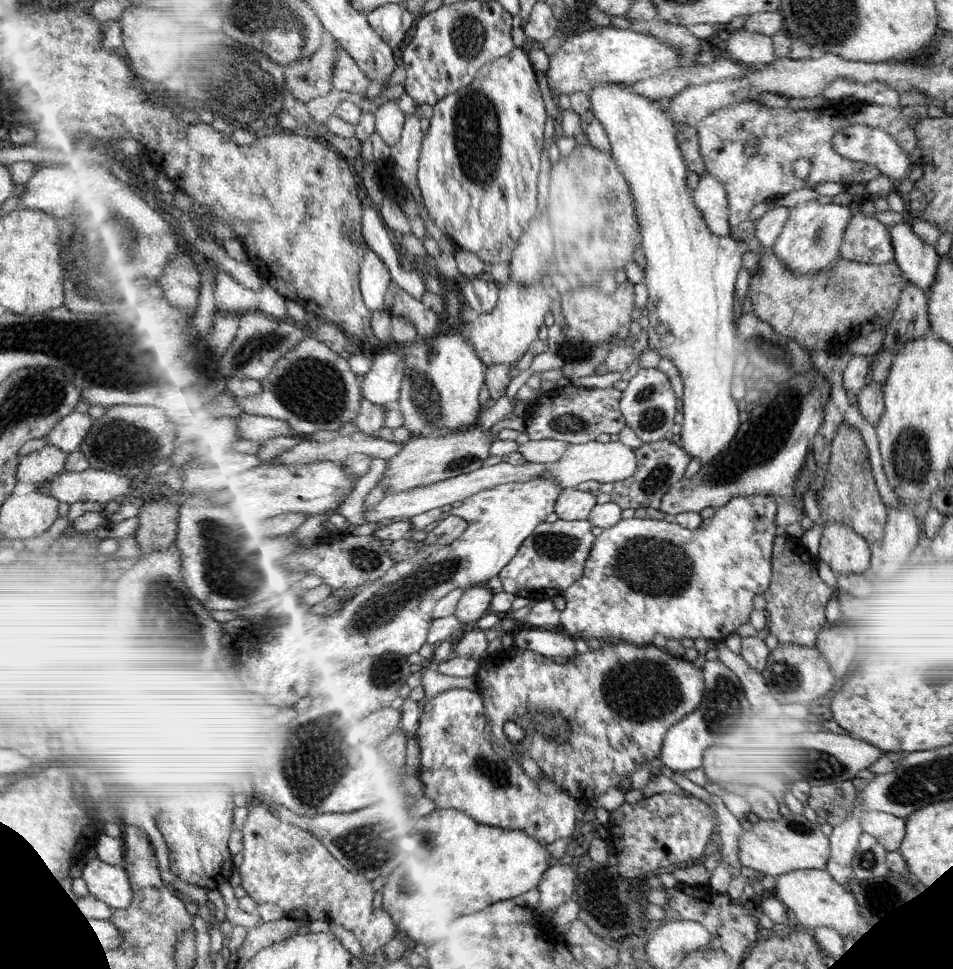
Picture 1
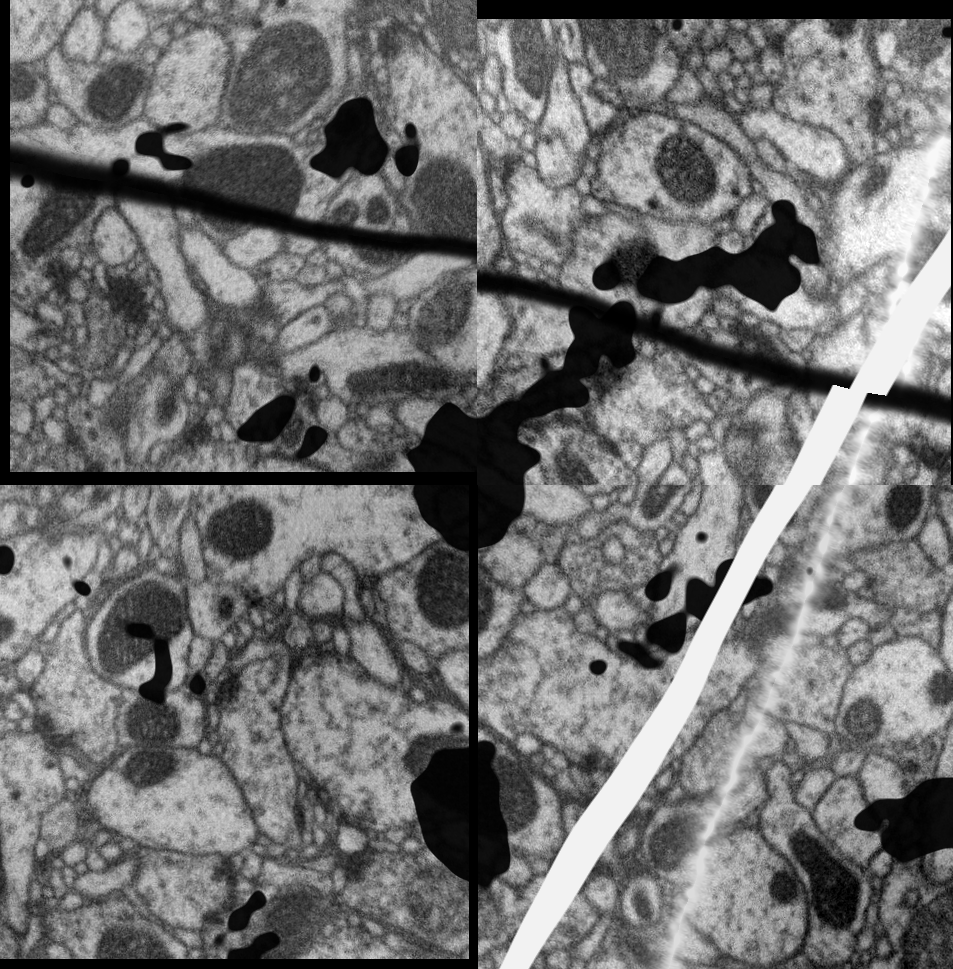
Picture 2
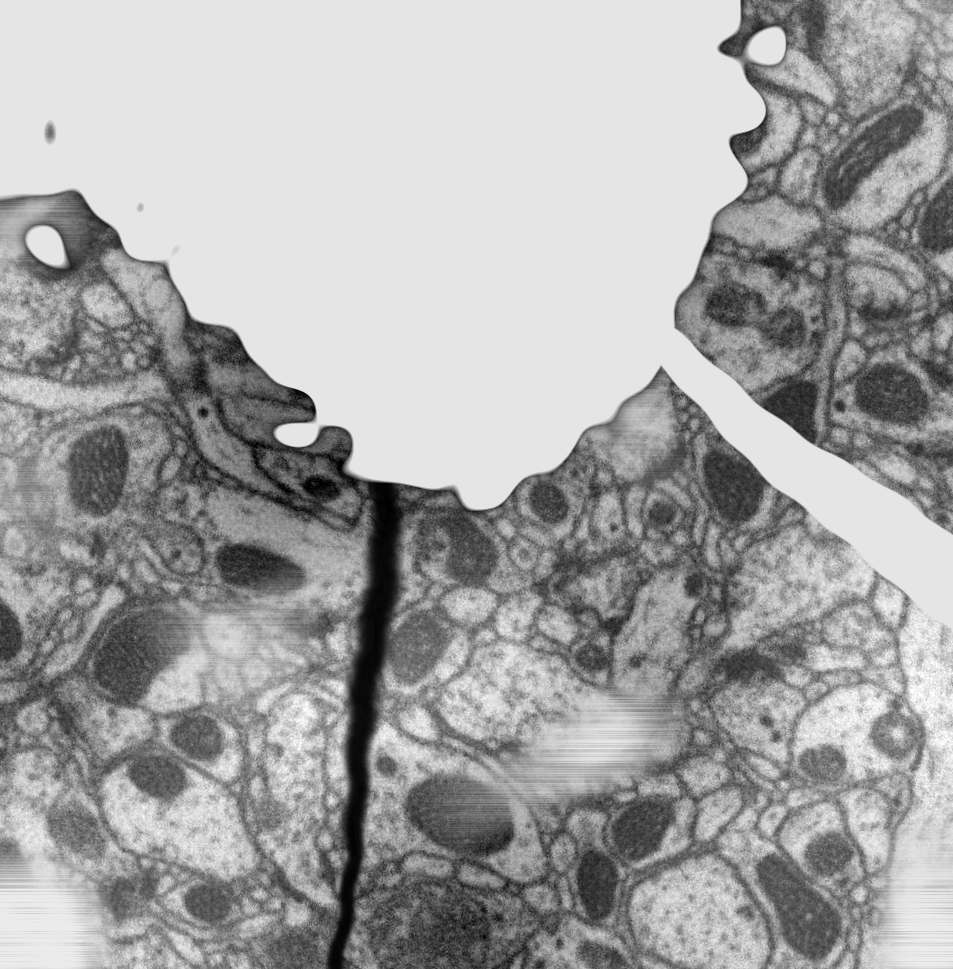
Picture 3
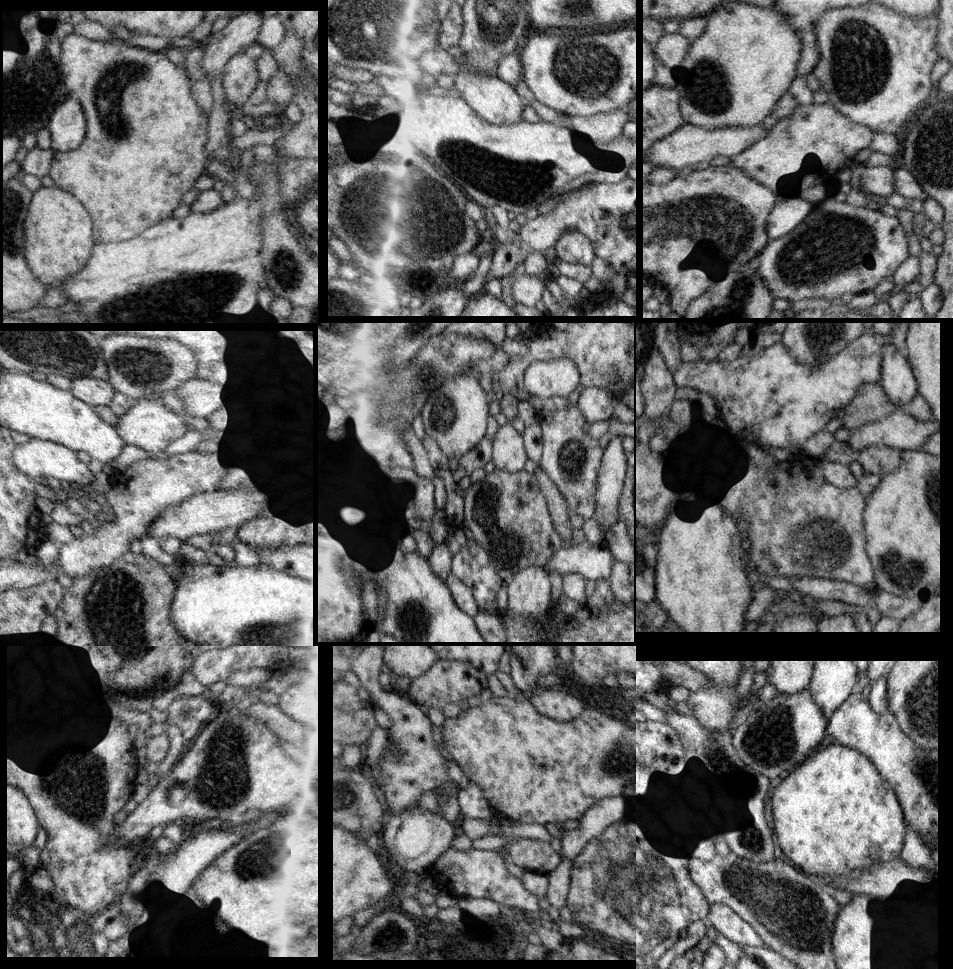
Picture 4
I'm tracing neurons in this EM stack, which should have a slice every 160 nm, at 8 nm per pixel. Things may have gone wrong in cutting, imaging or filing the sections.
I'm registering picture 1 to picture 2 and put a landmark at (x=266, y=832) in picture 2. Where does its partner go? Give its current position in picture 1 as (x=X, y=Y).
(x=530, y=852)

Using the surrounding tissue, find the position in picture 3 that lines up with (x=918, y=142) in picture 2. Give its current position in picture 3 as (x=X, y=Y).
(x=951, y=84)

